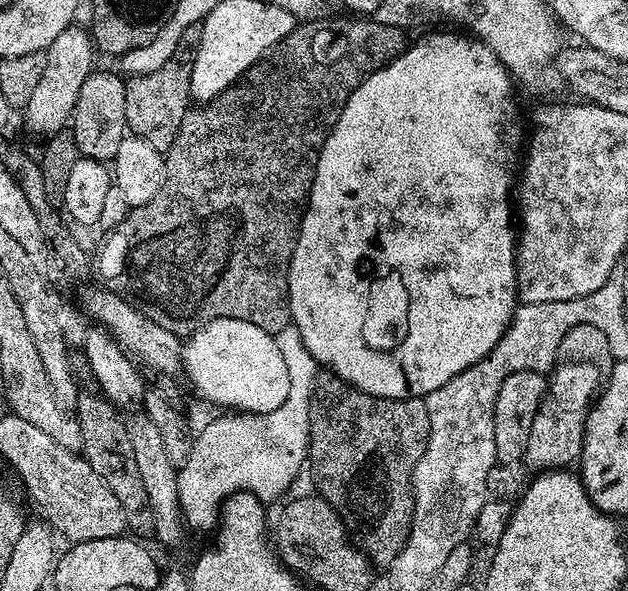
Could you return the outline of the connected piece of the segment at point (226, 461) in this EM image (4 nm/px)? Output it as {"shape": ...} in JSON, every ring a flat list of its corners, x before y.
{"shape":[[295,327,284,328,275,333,279,350,285,353,287,374,291,374,291,390,287,390,287,402,277,410,260,414,221,414,200,433,194,435,191,454,187,463,177,469,177,489,181,515,193,528,212,529,218,523,222,504,237,492,250,492,263,502,277,500,293,484,293,479,304,469,309,455,309,399,311,382,319,371,316,358,303,346,303,338]]}

